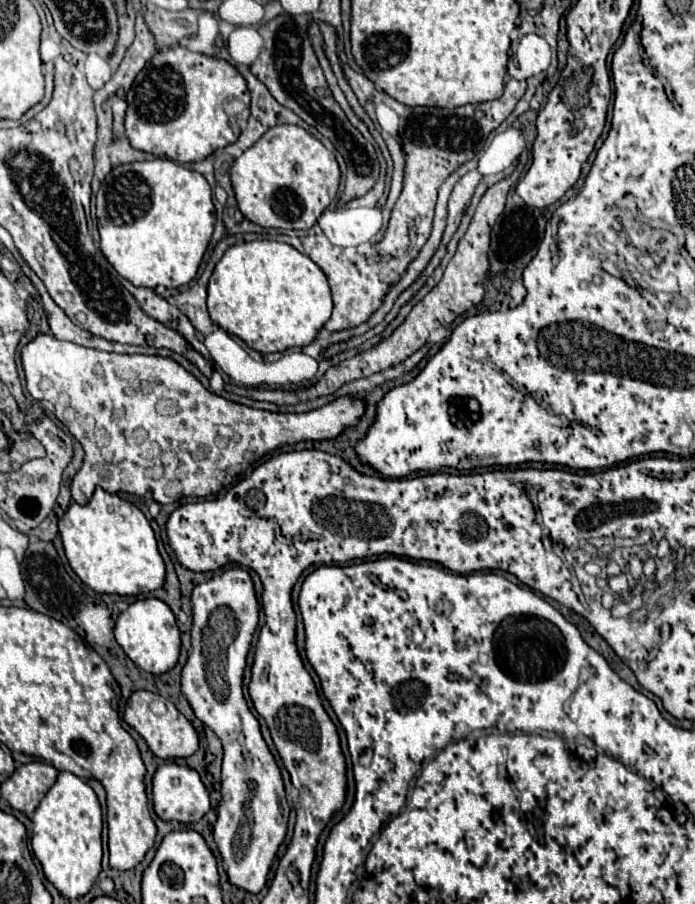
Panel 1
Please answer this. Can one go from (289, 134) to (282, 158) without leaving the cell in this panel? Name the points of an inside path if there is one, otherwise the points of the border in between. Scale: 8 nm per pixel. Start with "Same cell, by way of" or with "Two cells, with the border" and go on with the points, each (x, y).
Same cell, by way of (284, 146)

